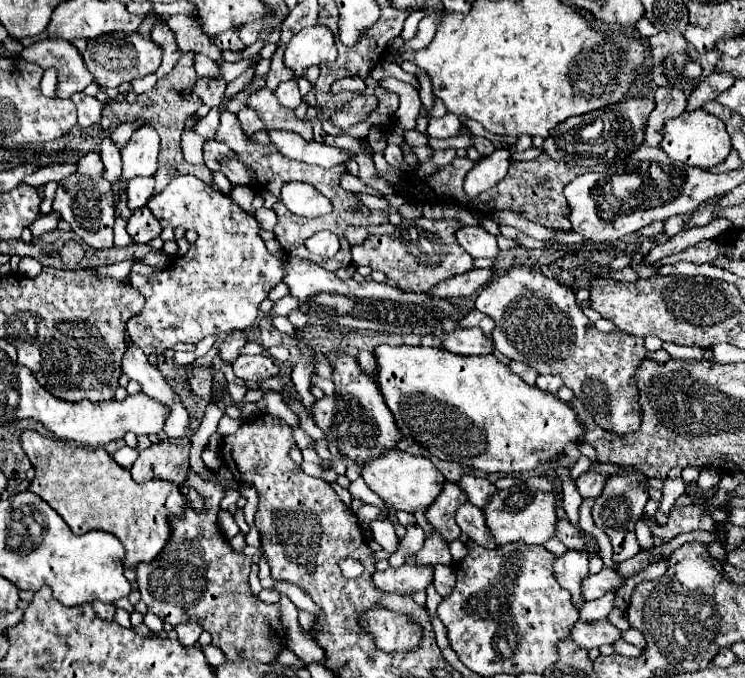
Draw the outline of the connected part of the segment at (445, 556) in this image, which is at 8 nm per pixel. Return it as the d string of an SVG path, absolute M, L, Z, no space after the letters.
M437 534L427 536L423 548L417 552L417 564L433 564L433 566L445 564L445 566L451 566L453 558L451 558L451 552L449 552L449 544Z

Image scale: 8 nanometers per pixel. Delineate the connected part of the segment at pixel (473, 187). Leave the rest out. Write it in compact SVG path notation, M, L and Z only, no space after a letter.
M499 148L491 156L483 156L465 178L463 188L467 192L467 198L477 198L483 190L493 188L499 180L503 180L509 168L509 158L511 154L507 148Z

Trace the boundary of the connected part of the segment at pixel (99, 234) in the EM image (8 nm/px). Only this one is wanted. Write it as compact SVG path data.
M89 152L77 162L77 170L61 180L55 192L53 210L59 212L73 228L73 232L93 248L113 246L113 224L115 224L115 194L113 184L103 176L105 166L99 152Z

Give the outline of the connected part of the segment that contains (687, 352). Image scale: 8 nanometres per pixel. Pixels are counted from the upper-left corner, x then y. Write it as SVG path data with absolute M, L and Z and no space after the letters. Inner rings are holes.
M665 342L663 350L667 350L671 354L671 358L679 358L679 360L707 360L707 362L713 362L713 352L703 350L703 348L687 348L687 346L677 346L677 344Z

